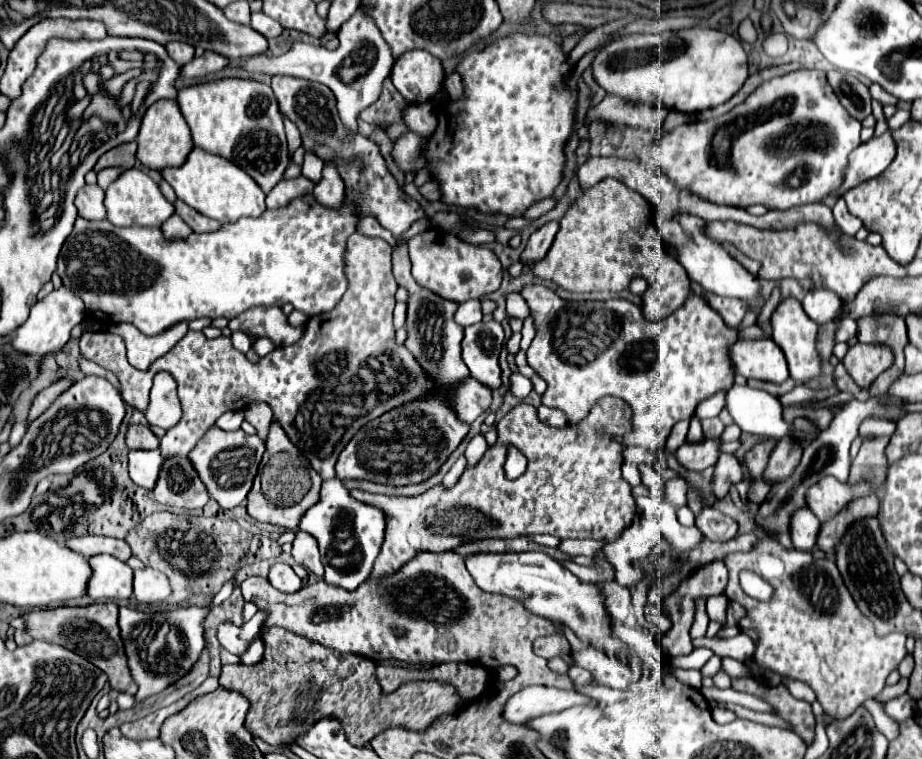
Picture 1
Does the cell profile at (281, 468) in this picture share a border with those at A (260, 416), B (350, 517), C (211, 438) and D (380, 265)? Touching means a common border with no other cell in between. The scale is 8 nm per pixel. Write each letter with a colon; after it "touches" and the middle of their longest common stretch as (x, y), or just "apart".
A: touches (267, 430)
B: touches (317, 502)
C: touches (257, 472)
D: touches (298, 449)

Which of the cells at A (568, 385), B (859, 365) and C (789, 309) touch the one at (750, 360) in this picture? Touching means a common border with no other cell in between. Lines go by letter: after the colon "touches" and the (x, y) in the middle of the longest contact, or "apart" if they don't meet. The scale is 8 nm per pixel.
A: touches (729, 355)
B: apart
C: touches (783, 353)

